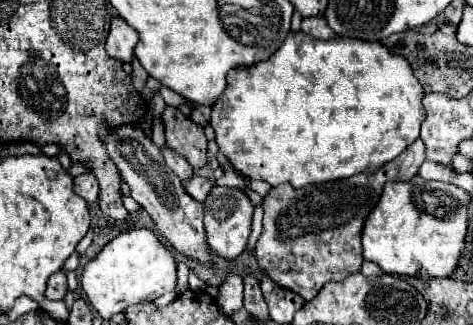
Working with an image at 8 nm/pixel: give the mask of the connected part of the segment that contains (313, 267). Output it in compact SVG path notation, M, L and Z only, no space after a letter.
M417 139L375 173L357 173L349 179L301 189L293 189L291 185L273 187L263 199L263 233L255 247L259 267L265 269L277 285L303 295L305 301L313 299L325 283L343 281L349 273L357 273L363 263L359 237L369 213L369 199L371 205L375 205L387 181L409 181L419 171L423 159L425 145Z

